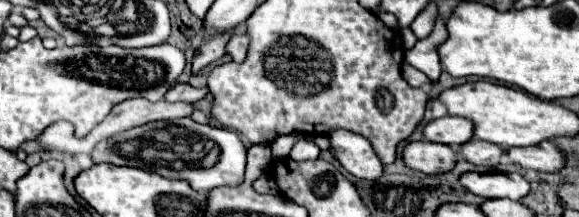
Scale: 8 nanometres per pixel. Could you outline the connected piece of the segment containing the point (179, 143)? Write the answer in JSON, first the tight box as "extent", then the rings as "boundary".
{"extent":[92,118,246,192],"boundary":[[[174,118],[150,122],[102,140],[92,152],[92,162],[134,166],[170,180],[186,180],[194,190],[208,192],[216,186],[238,186],[244,182],[246,148],[232,130],[196,124],[190,118]]]}

